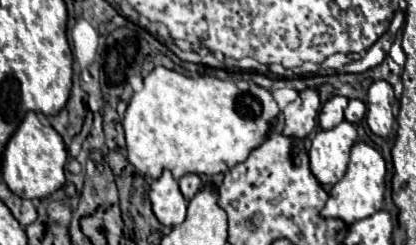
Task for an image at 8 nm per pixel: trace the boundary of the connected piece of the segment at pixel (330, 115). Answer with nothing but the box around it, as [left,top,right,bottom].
[319,96,347,130]

